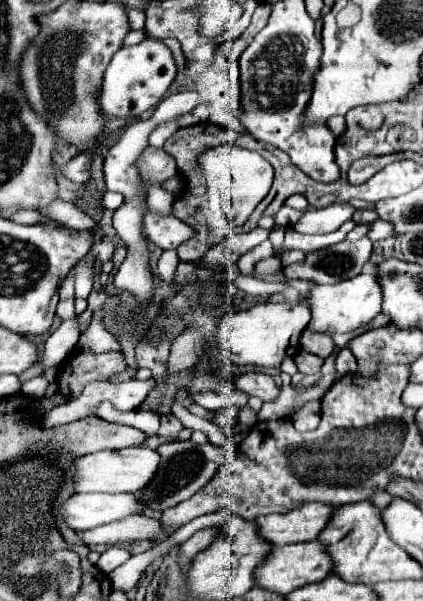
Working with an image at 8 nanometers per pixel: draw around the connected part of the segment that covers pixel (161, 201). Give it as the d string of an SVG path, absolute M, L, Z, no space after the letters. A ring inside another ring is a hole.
M149 184L147 192L147 203L156 214L171 215L174 205L174 195L162 189L160 184Z

